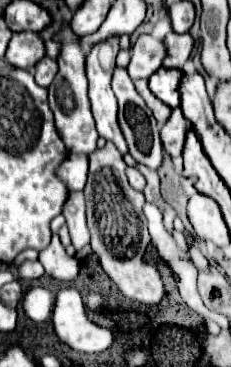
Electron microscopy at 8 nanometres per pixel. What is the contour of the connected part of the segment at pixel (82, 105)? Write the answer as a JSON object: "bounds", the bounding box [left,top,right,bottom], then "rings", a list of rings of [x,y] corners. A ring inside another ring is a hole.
{"bounds":[50,22,98,154],"rings":[[[64,22],[60,32],[54,36],[56,42],[62,44],[60,54],[56,58],[58,62],[58,72],[54,76],[54,82],[50,84],[50,108],[54,112],[56,128],[60,138],[64,140],[66,148],[76,154],[92,154],[96,150],[96,140],[98,132],[94,126],[94,118],[90,114],[90,100],[88,100],[88,82],[86,82],[86,72],[84,72],[84,52],[80,46],[80,36],[72,32],[70,24]]]}

